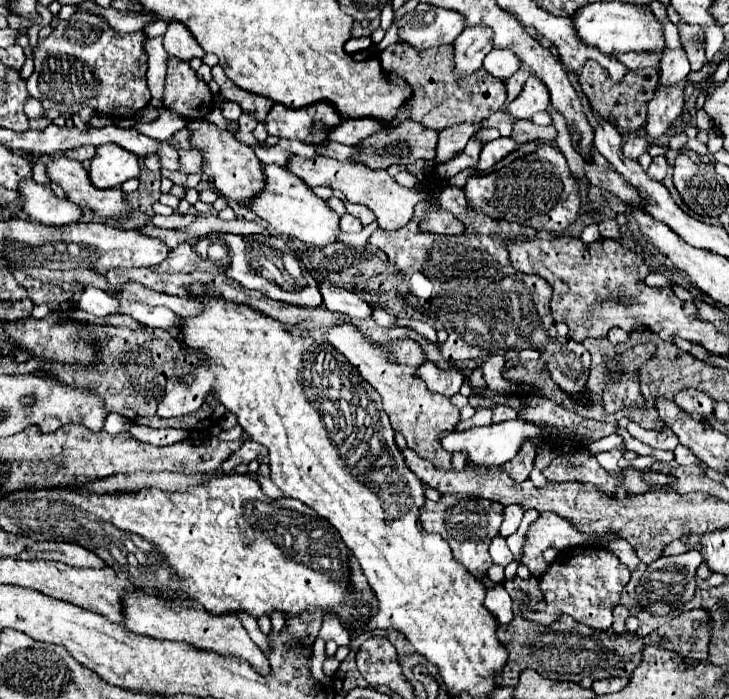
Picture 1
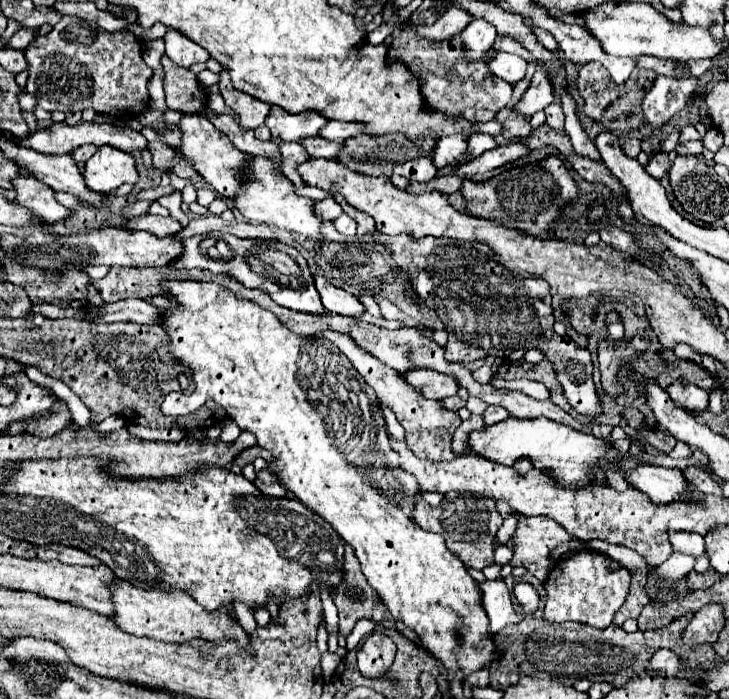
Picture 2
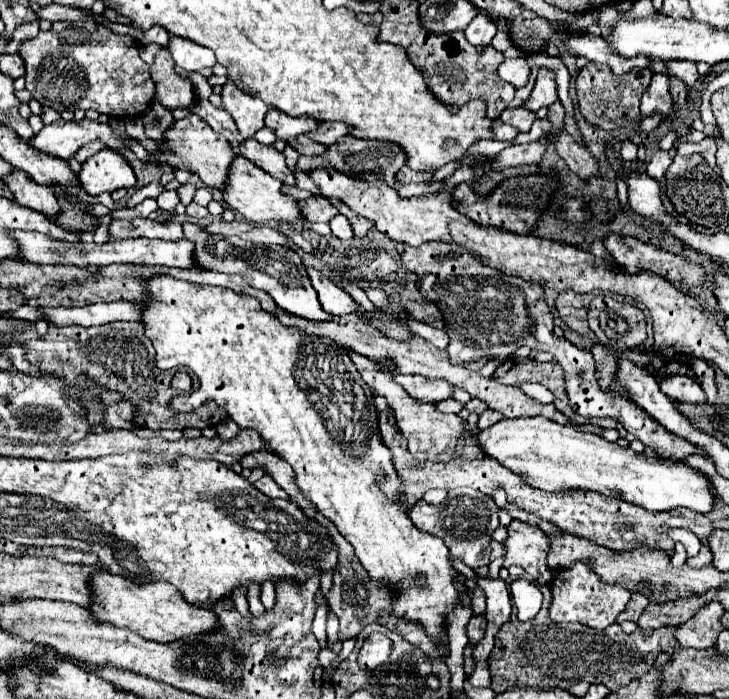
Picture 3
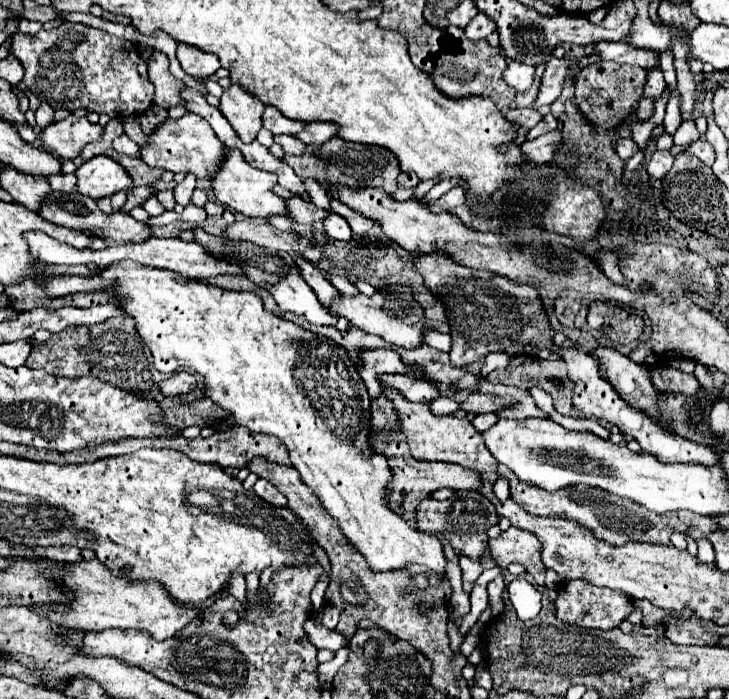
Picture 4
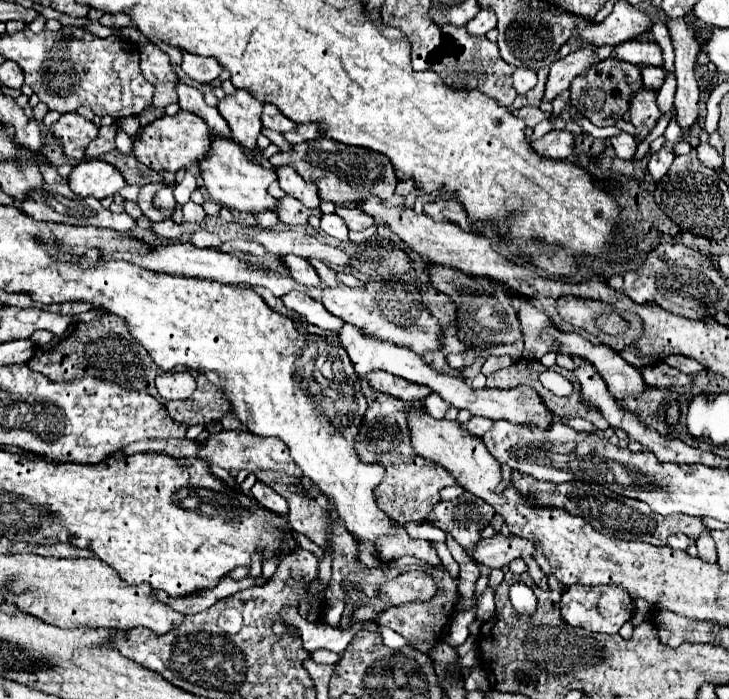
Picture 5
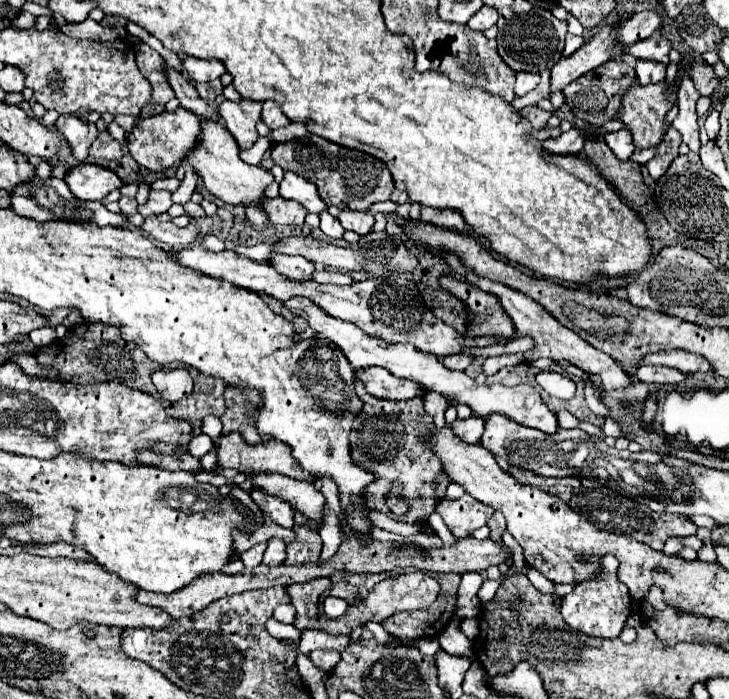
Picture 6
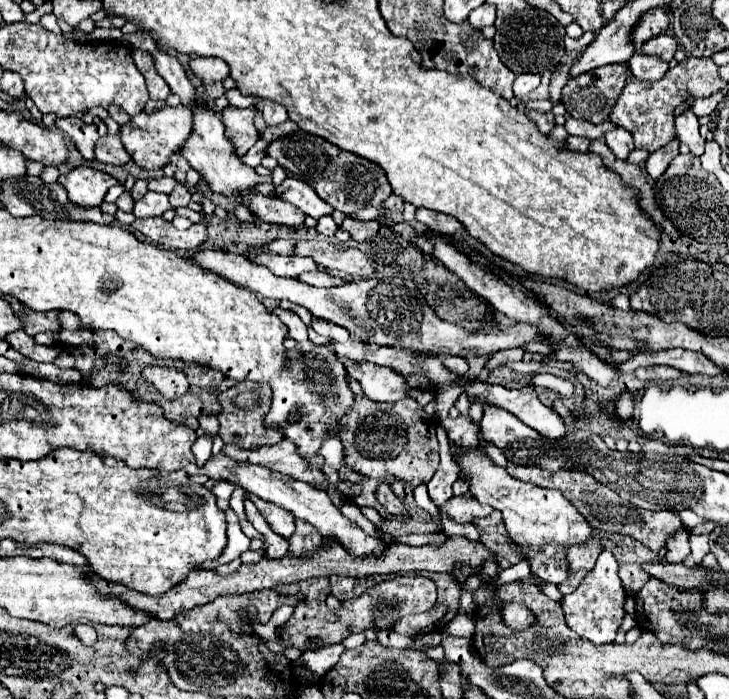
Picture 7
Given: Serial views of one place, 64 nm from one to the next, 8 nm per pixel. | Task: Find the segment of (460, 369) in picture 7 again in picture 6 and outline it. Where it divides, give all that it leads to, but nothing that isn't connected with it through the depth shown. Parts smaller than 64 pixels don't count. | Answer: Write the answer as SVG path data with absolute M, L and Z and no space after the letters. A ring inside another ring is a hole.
M446 356L442 358L444 366L450 368L450 370L458 370L458 372L464 372L468 368L468 364L472 362L472 356Z

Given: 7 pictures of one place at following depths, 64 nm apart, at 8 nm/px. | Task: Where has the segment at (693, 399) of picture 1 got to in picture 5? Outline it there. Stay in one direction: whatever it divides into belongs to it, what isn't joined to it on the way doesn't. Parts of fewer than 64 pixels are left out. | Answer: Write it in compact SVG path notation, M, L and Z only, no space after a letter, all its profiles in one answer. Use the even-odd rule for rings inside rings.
M654 364L642 368L642 380L648 386L684 386L692 382L692 376L668 366L668 364Z

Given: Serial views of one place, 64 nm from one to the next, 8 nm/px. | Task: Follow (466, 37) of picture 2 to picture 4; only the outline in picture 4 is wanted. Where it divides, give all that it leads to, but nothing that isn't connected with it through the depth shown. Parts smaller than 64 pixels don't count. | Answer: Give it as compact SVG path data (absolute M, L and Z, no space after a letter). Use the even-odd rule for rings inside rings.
M482 12L478 16L474 16L474 20L470 22L470 26L464 28L464 32L466 32L466 36L470 40L482 40L488 34L492 34L494 30L496 30L496 22L490 16L482 14Z

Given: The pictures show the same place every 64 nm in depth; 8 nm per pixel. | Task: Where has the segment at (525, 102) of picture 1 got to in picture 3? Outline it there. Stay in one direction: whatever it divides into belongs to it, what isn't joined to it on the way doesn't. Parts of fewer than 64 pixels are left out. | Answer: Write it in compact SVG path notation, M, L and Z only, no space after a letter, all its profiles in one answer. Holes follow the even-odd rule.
M540 68L538 72L538 80L536 86L532 90L530 100L524 104L524 108L528 110L538 110L542 106L550 106L558 100L558 90L556 90L556 80L554 80L554 72L550 68Z

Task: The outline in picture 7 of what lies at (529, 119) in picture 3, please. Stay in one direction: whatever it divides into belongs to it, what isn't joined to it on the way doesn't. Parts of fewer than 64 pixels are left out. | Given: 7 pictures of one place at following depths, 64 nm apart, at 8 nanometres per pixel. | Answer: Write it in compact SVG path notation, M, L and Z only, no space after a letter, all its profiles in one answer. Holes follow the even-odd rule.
M526 110L526 116L530 120L536 122L536 126L544 132L544 134L550 134L552 128L554 128L554 114L552 112L538 112L538 110Z

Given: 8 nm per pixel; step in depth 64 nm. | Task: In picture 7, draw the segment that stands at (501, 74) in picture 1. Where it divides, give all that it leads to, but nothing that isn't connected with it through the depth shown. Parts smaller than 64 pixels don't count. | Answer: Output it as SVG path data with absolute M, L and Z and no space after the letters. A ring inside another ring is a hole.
M520 74L520 76L516 76L516 82L514 82L514 86L512 86L514 96L516 96L516 98L524 98L524 96L528 96L538 84L540 84L540 74Z

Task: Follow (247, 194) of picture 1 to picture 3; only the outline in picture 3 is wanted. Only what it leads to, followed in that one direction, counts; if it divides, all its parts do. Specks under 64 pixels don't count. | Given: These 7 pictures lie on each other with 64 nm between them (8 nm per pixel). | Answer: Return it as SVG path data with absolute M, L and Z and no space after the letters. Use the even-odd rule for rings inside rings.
M190 112L186 118L174 122L174 126L164 134L162 154L154 162L180 168L180 170L190 170L192 174L198 174L206 186L220 188L226 182L226 174L234 156L236 154L232 146L226 142L226 138L222 138L220 134L214 134L214 130L210 130L210 126L198 114Z

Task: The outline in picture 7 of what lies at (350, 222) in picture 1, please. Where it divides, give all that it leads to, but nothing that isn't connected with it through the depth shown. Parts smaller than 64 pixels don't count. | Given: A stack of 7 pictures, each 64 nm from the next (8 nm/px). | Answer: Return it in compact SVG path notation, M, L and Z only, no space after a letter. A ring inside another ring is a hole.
M326 216L326 218L320 218L320 220L318 220L316 230L318 230L320 234L324 234L324 236L334 236L334 232L338 230L338 226L334 224L334 220L332 220L330 216Z

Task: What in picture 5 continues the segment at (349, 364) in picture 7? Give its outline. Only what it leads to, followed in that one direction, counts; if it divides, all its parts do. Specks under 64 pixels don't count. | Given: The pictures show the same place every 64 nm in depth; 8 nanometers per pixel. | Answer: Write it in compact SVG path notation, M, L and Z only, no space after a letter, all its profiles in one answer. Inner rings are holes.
M382 370L370 372L366 376L366 380L368 380L372 390L394 396L398 400L424 400L428 394L432 394L432 390L426 386L418 386L414 382L408 382L404 378L392 376L392 374L382 372Z

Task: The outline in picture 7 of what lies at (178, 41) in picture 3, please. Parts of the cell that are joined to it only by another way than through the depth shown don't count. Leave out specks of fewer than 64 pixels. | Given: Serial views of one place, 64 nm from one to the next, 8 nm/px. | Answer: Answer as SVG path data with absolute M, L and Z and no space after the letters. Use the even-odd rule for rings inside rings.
M194 56L190 60L190 66L204 84L222 82L230 76L230 66L226 62L222 62L222 58L198 58L198 56Z

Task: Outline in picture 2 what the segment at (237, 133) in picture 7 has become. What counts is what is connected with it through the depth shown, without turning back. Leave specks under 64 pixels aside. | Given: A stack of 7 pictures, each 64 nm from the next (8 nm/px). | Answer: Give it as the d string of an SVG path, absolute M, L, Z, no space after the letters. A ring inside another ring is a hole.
M226 70L220 72L220 94L228 108L232 108L238 114L238 126L242 130L256 130L264 124L266 114L270 112L270 106L258 98L252 98L232 86L230 74Z

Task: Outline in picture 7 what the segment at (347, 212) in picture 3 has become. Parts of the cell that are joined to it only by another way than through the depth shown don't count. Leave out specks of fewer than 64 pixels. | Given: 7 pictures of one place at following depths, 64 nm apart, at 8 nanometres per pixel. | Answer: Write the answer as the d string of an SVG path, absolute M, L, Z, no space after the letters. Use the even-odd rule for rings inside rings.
M344 218L342 230L350 232L350 236L356 240L356 242L366 242L366 240L372 240L376 236L376 232L380 230L380 226L372 220L372 222L358 222L358 220L350 220L350 218Z

